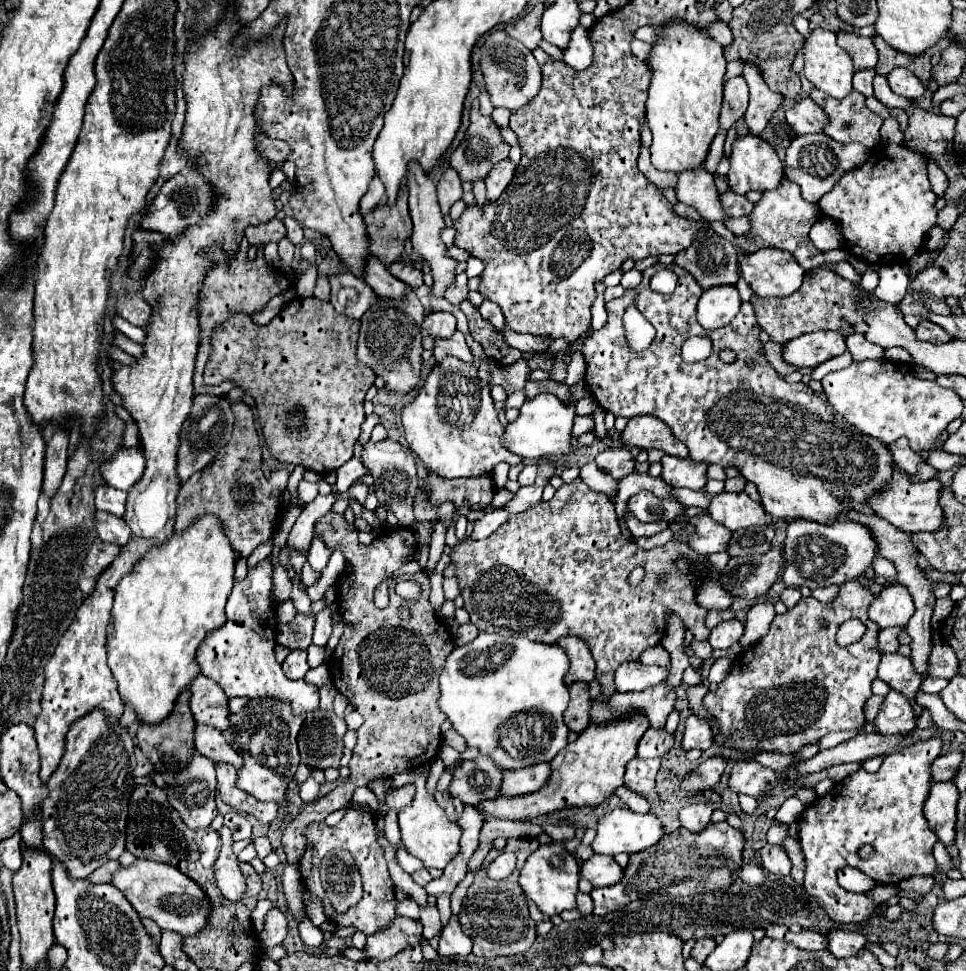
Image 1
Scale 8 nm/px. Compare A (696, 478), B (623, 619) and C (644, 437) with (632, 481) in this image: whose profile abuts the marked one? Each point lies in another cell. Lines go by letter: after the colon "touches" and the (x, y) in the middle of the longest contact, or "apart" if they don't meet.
A: touches (665, 481)
B: touches (615, 511)
C: apart

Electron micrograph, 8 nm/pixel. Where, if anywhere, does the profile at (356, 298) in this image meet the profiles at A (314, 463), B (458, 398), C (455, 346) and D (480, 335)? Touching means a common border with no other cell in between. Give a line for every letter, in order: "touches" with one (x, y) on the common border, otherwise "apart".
A: touches (341, 313)
B: apart
C: apart
D: apart

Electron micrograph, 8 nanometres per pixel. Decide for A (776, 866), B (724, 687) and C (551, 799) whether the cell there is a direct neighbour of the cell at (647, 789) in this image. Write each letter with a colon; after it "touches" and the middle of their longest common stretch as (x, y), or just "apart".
A: apart
B: apart
C: touches (625, 770)

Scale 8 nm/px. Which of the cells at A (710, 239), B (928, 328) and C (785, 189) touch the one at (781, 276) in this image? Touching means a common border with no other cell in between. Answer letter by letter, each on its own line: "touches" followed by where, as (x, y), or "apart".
A: touches (739, 267)
B: apart
C: touches (779, 249)

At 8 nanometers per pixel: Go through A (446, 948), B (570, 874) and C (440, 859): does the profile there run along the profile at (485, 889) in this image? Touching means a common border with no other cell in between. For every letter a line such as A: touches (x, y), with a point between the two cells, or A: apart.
A: touches (465, 933)
B: touches (519, 873)
C: apart

